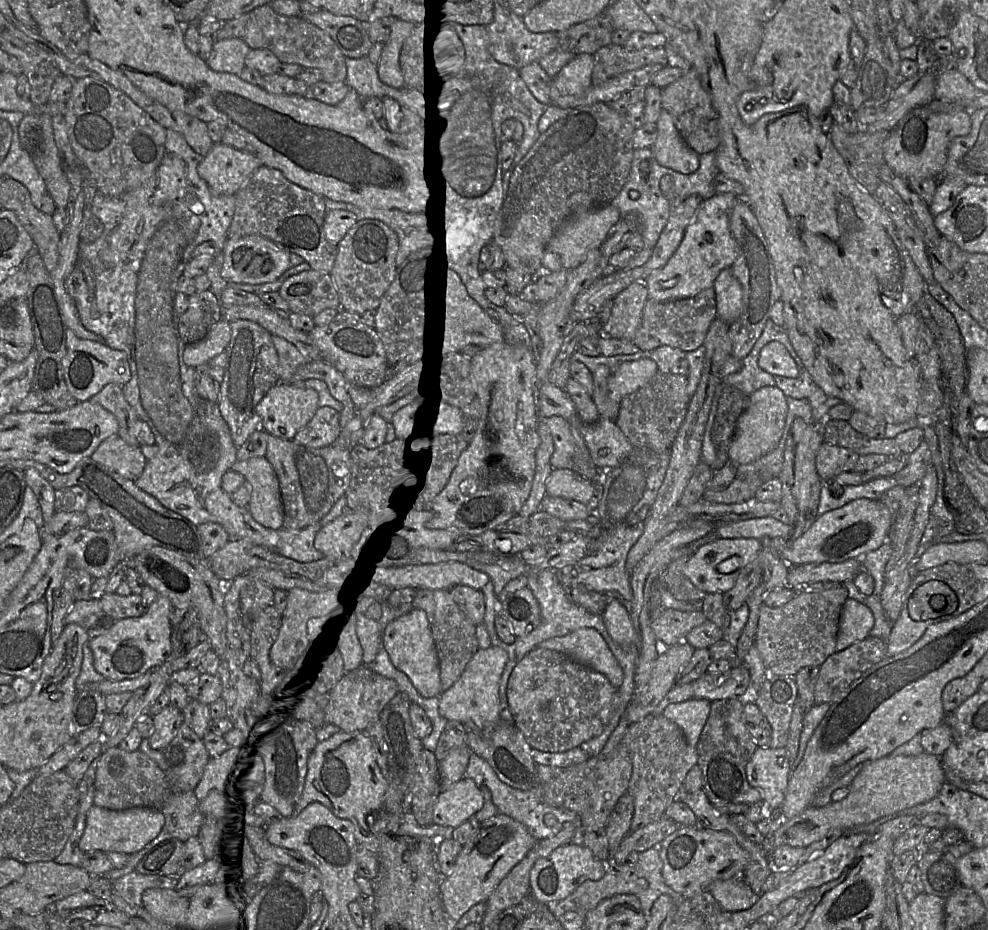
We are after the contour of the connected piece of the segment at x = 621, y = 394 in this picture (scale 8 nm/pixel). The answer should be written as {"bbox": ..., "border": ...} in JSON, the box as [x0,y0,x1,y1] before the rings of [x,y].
{"bbox":[608,357,657,405],"border":[[[648,357],[621,364],[609,376],[608,389],[610,400],[620,405],[627,395],[643,387],[657,373],[656,364]]]}

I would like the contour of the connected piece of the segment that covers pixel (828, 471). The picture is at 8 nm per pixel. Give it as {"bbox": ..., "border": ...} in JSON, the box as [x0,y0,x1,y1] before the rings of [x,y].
{"bbox":[815,443,859,481],"border":[[[822,443],[819,447],[815,465],[822,481],[830,480],[840,473],[852,471],[859,455],[843,447]]]}

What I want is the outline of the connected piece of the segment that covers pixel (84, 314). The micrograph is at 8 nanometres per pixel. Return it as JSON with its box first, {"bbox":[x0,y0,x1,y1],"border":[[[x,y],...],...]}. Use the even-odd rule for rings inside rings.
{"bbox":[76,129,347,562],"border":[[[166,129],[166,144],[165,144],[165,154],[157,169],[153,172],[153,174],[142,182],[138,187],[126,191],[122,195],[118,197],[109,197],[101,192],[97,191],[95,197],[92,200],[91,210],[92,213],[102,222],[104,225],[104,231],[101,236],[95,240],[94,242],[80,242],[78,249],[78,266],[83,272],[85,276],[85,281],[88,286],[88,292],[84,299],[80,299],[76,302],[79,318],[81,320],[82,325],[93,333],[98,334],[102,337],[103,341],[107,346],[112,349],[121,350],[125,352],[128,356],[130,371],[131,371],[131,379],[128,383],[123,386],[123,394],[126,401],[135,409],[136,413],[140,417],[140,419],[146,422],[154,436],[155,436],[155,444],[158,446],[159,450],[157,454],[146,461],[145,468],[141,474],[141,476],[135,481],[136,486],[148,494],[155,497],[164,507],[180,514],[181,516],[190,520],[193,524],[199,526],[200,524],[207,522],[214,522],[220,524],[228,533],[230,539],[239,540],[239,539],[247,539],[253,542],[256,545],[263,546],[270,551],[277,553],[281,556],[294,559],[299,562],[311,562],[314,560],[318,560],[322,558],[324,555],[318,551],[314,547],[314,538],[316,533],[326,525],[331,522],[338,516],[342,514],[344,508],[347,504],[347,499],[345,496],[339,498],[331,510],[324,515],[318,522],[309,525],[303,529],[286,529],[281,527],[279,529],[270,529],[267,528],[260,523],[258,523],[247,507],[240,507],[236,505],[231,495],[225,492],[221,487],[222,477],[223,475],[231,470],[231,466],[237,461],[236,452],[237,447],[233,443],[229,426],[227,422],[223,419],[218,402],[214,403],[204,398],[201,398],[195,388],[195,376],[196,369],[194,367],[188,366],[184,361],[184,347],[187,345],[181,338],[178,331],[178,318],[179,315],[175,312],[175,296],[177,292],[177,283],[179,278],[182,276],[186,264],[193,258],[194,249],[205,241],[212,241],[217,248],[224,247],[224,243],[227,240],[227,232],[232,222],[232,218],[235,211],[235,201],[236,194],[233,195],[215,195],[211,192],[207,182],[202,179],[197,171],[197,167],[199,163],[203,160],[203,156],[195,152],[192,147],[187,143],[184,136],[181,133],[178,133],[172,129]],[[204,434],[214,434],[218,438],[218,443],[220,447],[220,457],[216,463],[216,465],[209,471],[204,473],[199,473],[195,470],[194,466],[191,463],[191,454],[195,452],[195,448],[197,447],[197,441]]]}

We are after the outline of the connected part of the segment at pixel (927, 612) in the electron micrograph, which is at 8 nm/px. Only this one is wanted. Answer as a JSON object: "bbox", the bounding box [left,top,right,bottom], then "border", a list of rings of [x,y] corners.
{"bbox":[908,580,957,621],"border":[[[931,580],[915,590],[908,601],[908,612],[914,621],[925,621],[951,614],[957,606],[957,595],[948,585]]]}

